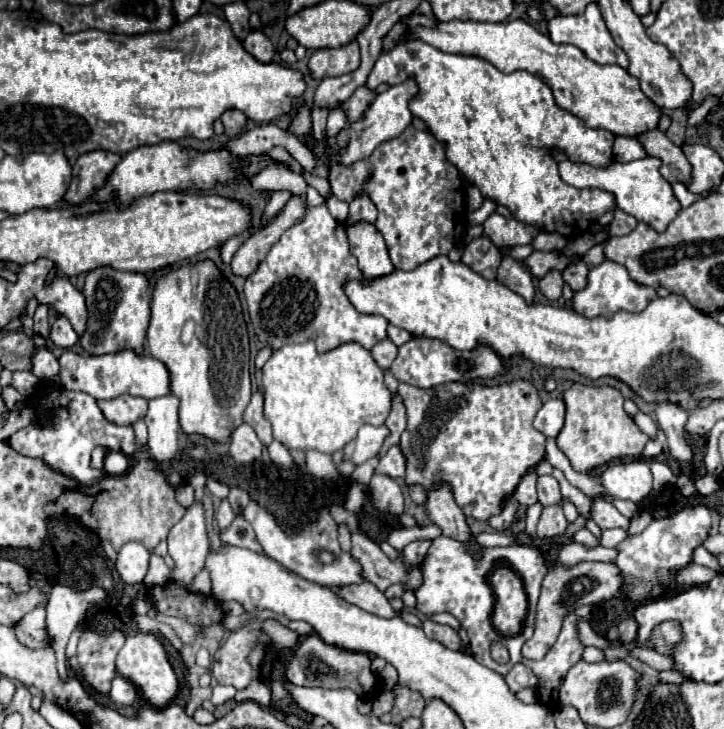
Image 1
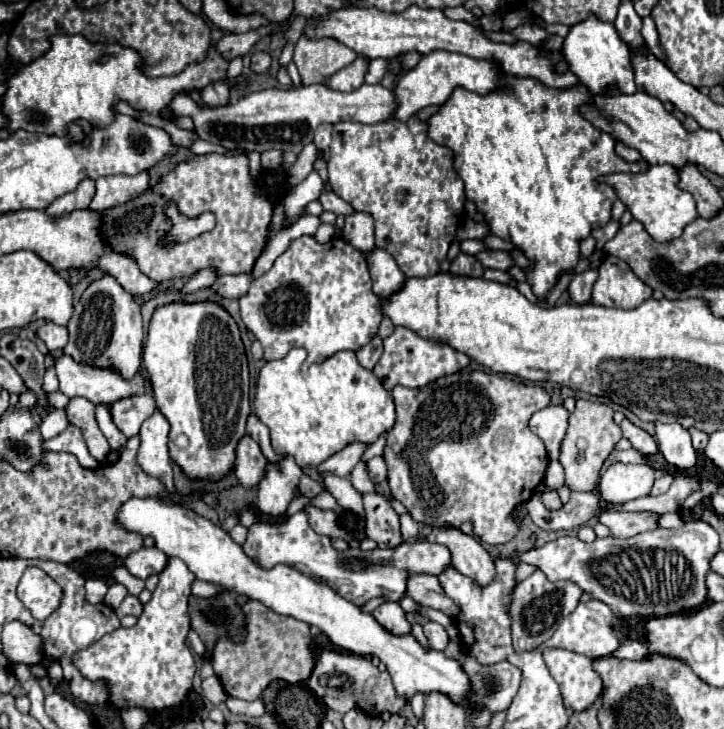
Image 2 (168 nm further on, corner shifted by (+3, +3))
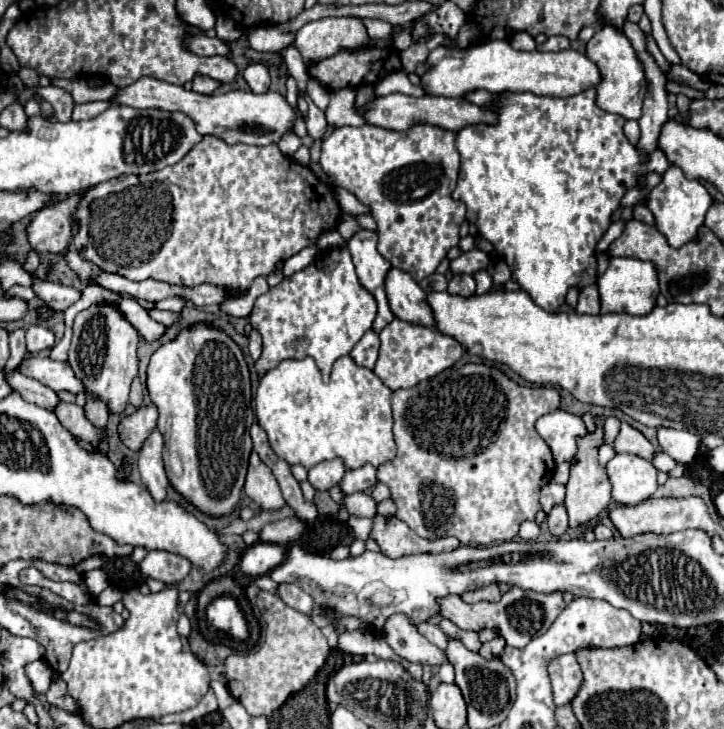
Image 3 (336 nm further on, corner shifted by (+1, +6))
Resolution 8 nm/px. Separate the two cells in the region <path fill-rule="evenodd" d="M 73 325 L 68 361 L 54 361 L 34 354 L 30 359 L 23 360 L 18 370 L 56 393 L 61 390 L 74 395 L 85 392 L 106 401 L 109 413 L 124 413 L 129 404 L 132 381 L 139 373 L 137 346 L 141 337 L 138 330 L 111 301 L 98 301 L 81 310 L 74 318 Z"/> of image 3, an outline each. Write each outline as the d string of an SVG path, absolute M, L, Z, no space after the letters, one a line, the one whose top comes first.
M98 301L81 310L74 318L73 325L68 364L84 382L87 395L106 401L109 413L124 413L129 404L132 381L139 373L137 346L141 337L138 330L111 301Z
M34 354L30 359L23 360L17 368L29 378L35 378L51 390L55 390L56 393L61 390L74 395L87 393L84 382L74 374L68 361L54 361L49 357L41 358Z

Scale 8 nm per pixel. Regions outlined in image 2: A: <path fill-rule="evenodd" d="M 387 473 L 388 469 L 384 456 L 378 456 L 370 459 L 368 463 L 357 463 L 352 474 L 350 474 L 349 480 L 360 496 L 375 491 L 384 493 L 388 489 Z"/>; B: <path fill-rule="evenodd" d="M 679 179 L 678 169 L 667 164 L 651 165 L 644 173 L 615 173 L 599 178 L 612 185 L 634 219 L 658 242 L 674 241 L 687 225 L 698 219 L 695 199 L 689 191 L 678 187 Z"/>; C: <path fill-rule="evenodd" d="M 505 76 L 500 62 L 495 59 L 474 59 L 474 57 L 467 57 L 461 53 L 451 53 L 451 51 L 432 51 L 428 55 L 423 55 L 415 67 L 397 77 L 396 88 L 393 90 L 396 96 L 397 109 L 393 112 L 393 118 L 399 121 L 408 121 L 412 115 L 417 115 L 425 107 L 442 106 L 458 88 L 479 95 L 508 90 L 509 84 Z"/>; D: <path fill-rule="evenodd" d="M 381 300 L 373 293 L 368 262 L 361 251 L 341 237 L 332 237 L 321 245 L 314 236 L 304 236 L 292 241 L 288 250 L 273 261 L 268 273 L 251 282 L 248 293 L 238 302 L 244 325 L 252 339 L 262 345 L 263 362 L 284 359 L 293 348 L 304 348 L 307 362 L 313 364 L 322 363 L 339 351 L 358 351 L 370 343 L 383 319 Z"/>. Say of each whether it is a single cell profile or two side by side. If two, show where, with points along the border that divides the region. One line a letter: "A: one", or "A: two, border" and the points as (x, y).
A: two, border (368, 463), (368, 476), (376, 490)
B: one
C: one
D: one

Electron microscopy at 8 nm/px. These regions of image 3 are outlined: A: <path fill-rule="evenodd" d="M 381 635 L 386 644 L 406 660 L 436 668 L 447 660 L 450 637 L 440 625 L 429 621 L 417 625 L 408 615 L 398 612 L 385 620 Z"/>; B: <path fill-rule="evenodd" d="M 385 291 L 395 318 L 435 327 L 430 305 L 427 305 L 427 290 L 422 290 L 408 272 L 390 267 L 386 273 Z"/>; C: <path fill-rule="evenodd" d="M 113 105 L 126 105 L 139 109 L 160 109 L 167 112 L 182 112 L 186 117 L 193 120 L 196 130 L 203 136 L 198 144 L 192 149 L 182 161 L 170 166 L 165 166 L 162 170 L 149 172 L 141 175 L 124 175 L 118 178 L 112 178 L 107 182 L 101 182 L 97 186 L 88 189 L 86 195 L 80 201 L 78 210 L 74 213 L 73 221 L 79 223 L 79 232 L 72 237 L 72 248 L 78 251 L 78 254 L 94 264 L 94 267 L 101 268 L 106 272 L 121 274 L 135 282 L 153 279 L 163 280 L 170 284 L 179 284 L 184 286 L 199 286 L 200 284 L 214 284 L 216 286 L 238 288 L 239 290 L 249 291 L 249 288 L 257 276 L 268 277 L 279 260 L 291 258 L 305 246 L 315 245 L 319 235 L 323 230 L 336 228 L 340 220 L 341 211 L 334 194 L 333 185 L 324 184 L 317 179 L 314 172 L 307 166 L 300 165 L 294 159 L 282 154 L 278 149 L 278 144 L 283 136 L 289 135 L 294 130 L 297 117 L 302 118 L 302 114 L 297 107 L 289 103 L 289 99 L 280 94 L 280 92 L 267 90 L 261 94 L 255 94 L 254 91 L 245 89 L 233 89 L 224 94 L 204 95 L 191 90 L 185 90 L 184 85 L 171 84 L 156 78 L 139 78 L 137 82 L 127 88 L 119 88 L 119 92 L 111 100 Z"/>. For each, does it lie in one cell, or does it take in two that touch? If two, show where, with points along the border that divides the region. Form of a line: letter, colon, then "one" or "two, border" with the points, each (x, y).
A: two, border (417, 625), (417, 629), (430, 642), (446, 652)
B: one
C: two, border (203, 137), (214, 136), (227, 144), (276, 145)

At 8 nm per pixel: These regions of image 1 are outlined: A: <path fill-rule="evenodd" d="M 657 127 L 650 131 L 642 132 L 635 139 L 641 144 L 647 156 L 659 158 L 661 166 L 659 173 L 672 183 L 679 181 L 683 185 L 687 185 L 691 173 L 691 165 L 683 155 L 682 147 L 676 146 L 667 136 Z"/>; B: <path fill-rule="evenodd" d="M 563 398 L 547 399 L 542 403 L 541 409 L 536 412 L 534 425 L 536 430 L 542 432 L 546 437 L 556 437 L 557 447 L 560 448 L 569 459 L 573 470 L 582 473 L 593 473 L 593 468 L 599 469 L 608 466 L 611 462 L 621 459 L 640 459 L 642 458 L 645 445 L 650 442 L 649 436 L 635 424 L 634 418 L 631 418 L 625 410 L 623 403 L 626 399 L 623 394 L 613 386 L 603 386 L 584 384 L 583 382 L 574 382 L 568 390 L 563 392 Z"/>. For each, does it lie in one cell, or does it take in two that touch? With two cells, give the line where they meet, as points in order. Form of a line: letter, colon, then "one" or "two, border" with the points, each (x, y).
A: one
B: two, border (562, 398), (565, 413), (562, 427), (556, 436)

